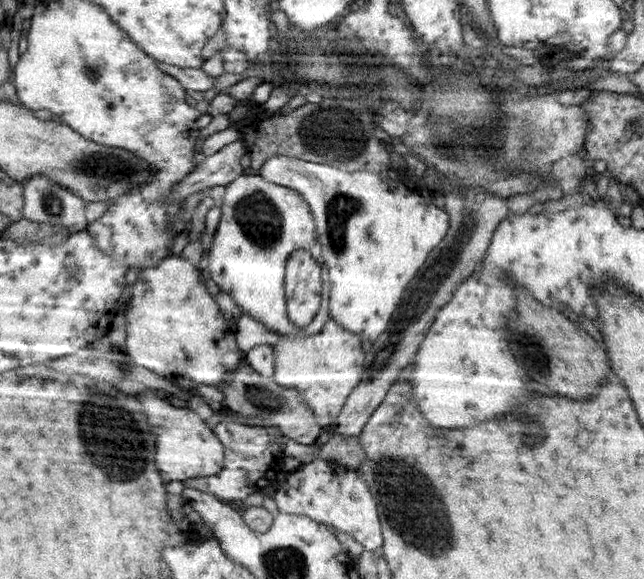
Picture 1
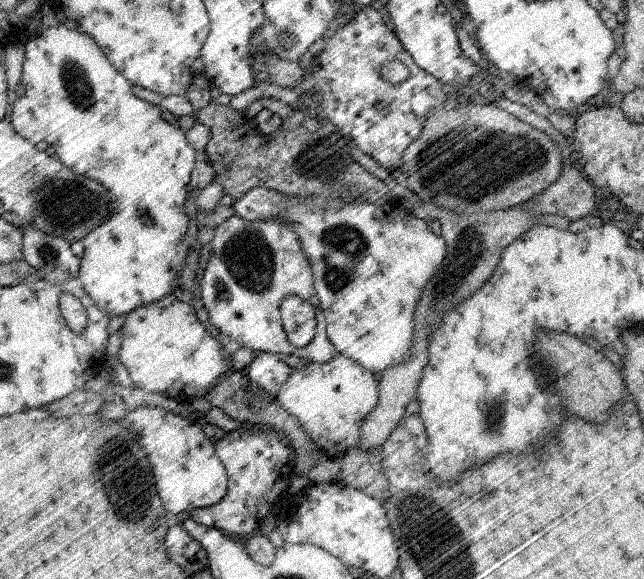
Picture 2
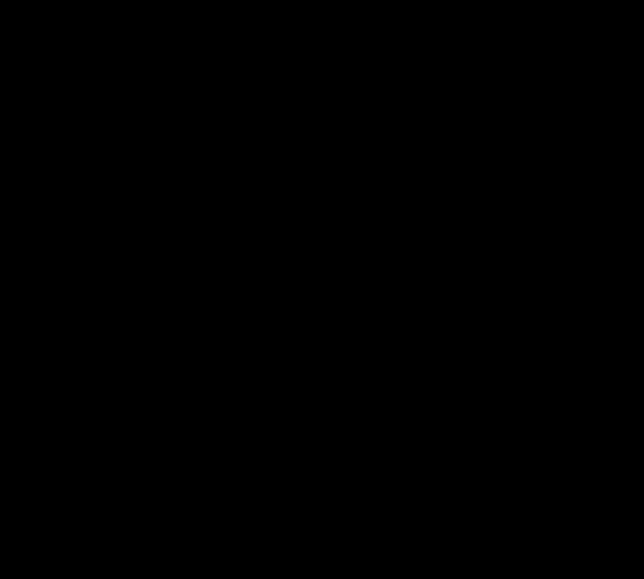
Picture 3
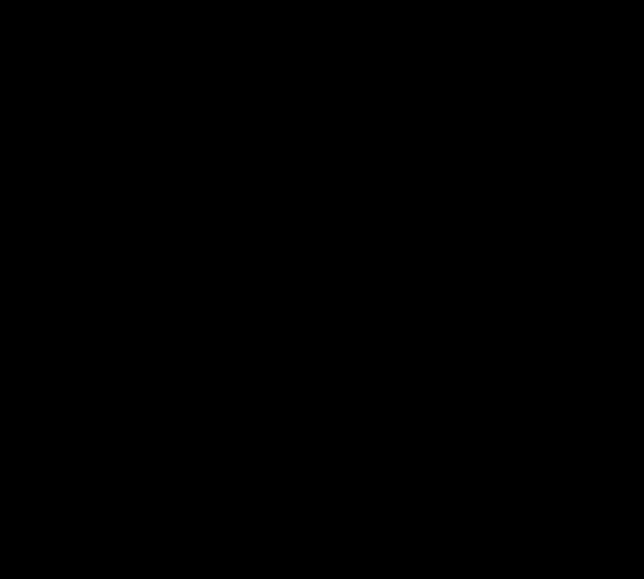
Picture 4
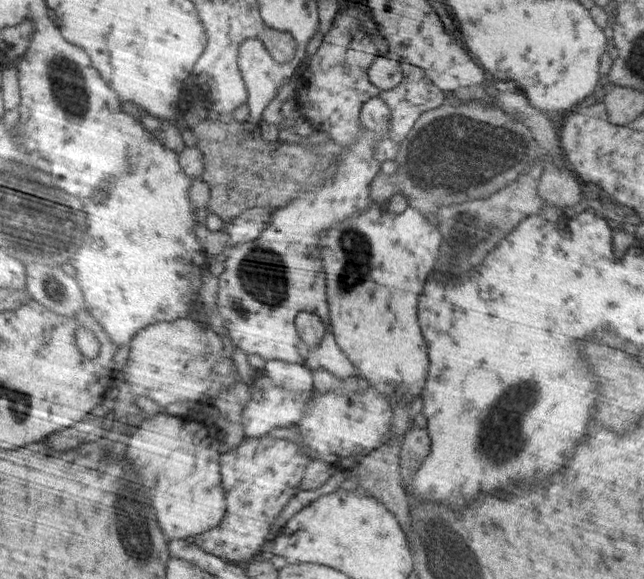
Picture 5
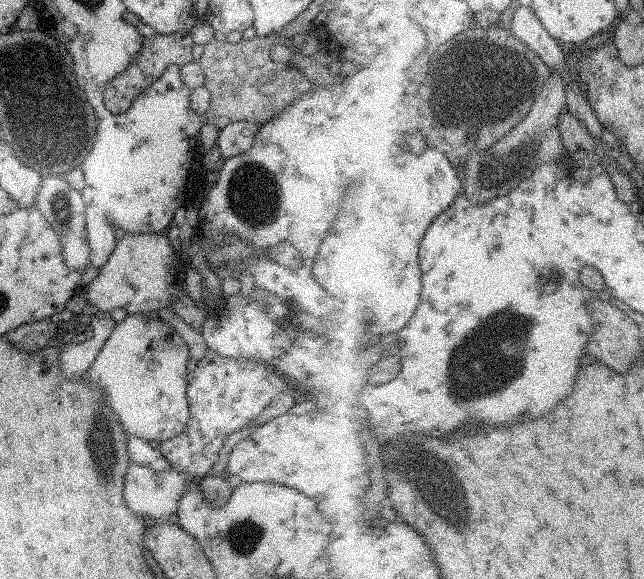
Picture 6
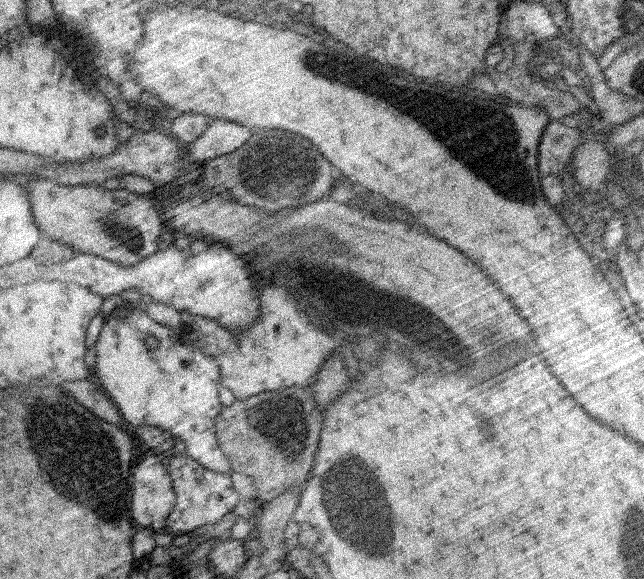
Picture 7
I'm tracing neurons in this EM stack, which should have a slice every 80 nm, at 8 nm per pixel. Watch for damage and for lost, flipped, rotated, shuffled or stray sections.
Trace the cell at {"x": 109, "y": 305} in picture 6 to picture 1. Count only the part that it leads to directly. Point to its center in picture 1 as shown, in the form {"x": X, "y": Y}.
{"x": 173, "y": 328}

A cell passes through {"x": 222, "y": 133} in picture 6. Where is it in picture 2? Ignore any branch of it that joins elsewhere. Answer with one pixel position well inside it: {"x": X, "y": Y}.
{"x": 369, "y": 264}

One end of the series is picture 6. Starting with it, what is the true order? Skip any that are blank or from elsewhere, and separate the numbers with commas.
6, 5, 2, 1, 7

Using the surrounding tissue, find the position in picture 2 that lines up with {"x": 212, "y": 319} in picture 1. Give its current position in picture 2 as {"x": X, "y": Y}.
{"x": 209, "y": 343}

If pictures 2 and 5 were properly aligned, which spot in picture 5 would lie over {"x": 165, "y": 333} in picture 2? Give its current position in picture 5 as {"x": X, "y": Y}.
{"x": 184, "y": 349}

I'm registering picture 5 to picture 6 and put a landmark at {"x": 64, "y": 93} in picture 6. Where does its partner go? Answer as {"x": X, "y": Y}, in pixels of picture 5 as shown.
{"x": 42, "y": 193}

